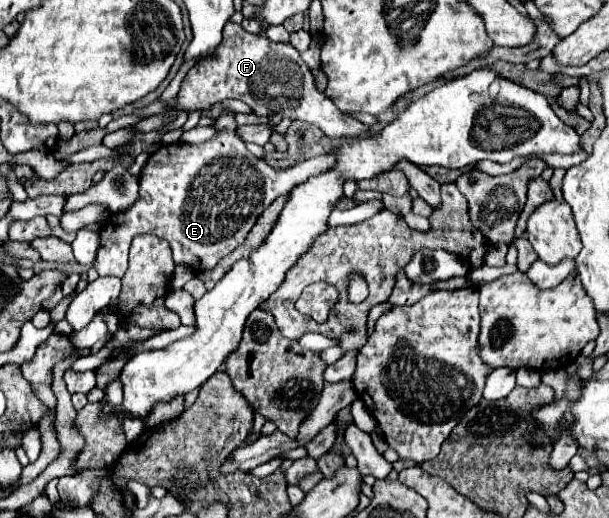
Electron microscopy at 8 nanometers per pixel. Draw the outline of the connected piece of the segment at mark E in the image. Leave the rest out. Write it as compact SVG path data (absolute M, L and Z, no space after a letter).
M231 112L219 116L215 126L219 134L199 146L171 144L149 156L139 174L139 202L127 212L107 218L107 224L99 232L101 248L95 260L99 276L121 278L125 274L129 244L137 234L165 238L175 252L175 264L187 264L199 272L213 268L223 256L245 244L255 220L277 196L287 194L295 184L315 174L333 170L337 162L335 154L315 156L287 168L285 178L249 154L243 140L235 136L237 124Z

